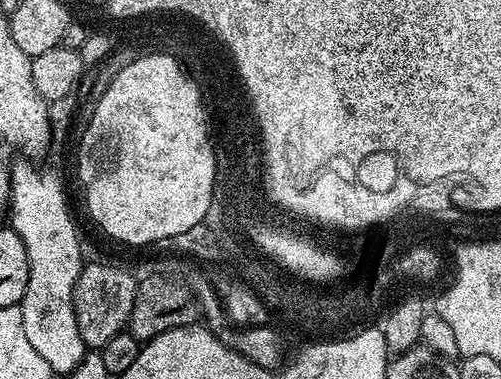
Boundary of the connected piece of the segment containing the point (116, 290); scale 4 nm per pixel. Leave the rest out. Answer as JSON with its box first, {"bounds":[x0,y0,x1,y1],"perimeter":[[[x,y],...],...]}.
{"bounds":[74,261,139,348],"perimeter":[[[87,261],[82,267],[74,289],[74,307],[76,308],[76,324],[80,328],[80,336],[88,348],[101,348],[112,340],[112,336],[123,333],[127,329],[132,312],[132,304],[136,300],[139,279],[122,266],[109,266],[106,262]]]}

